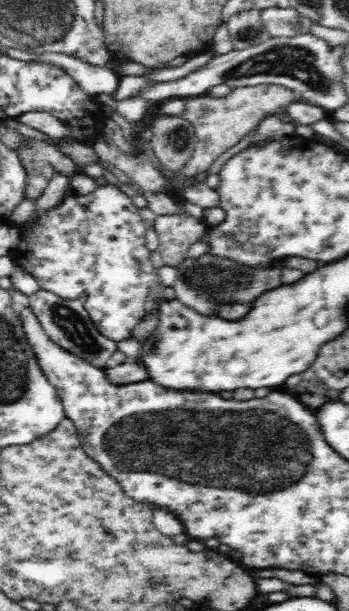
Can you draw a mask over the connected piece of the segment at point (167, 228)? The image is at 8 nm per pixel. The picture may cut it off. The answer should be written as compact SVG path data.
M187 213L157 216L154 229L159 235L158 251L167 266L176 266L185 259L192 244L200 240L207 223Z

